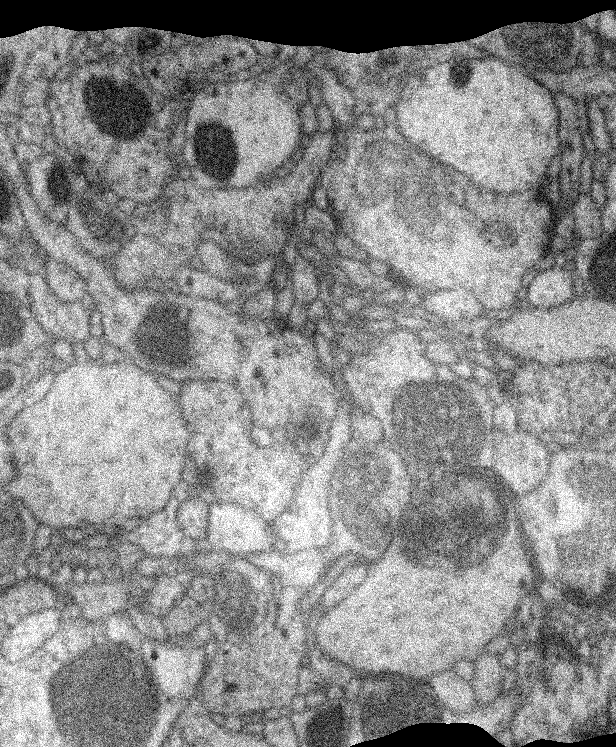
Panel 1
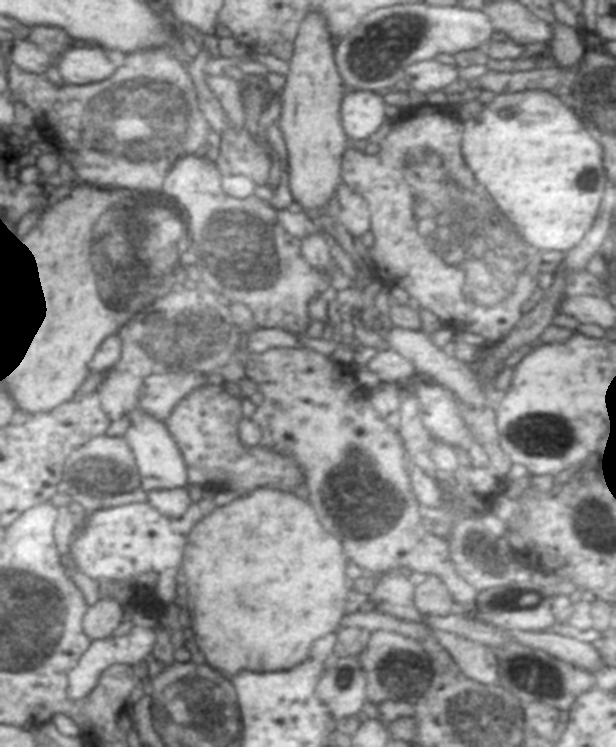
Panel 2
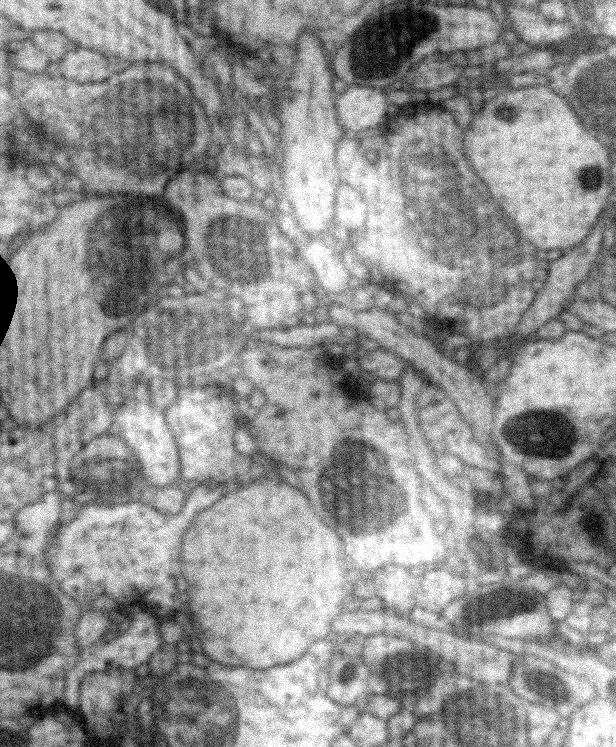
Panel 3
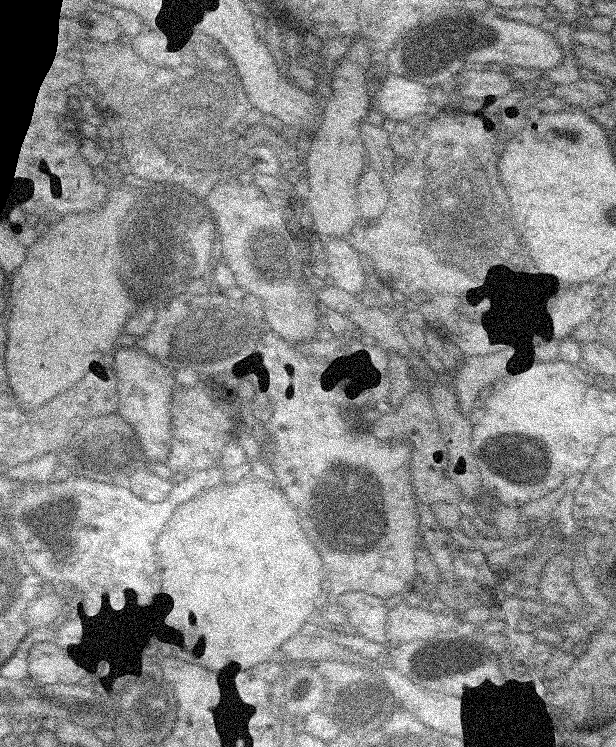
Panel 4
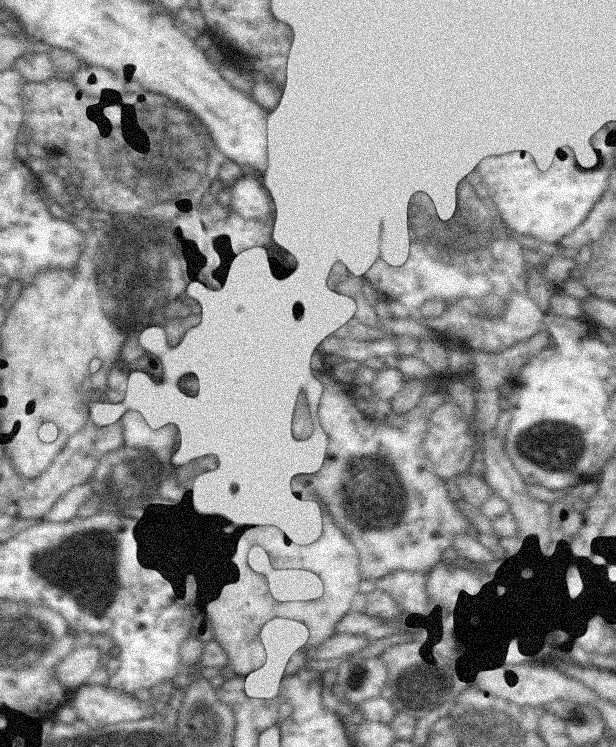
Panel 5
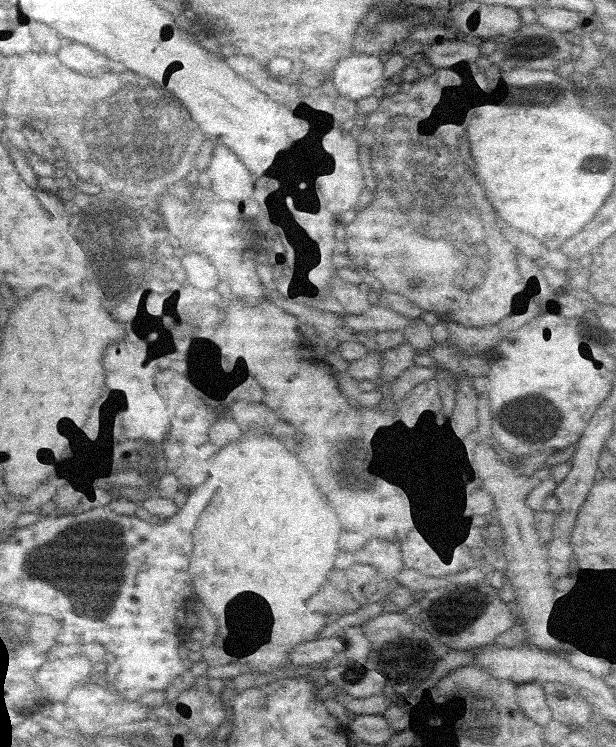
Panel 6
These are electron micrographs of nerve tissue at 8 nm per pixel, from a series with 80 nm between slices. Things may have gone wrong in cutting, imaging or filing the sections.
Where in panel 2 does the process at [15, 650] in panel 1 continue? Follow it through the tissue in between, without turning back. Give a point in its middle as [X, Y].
[134, 647]

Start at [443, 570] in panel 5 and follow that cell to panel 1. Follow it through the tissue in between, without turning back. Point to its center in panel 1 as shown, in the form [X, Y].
[67, 287]

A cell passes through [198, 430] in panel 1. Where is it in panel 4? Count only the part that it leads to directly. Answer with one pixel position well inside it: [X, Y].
[204, 418]

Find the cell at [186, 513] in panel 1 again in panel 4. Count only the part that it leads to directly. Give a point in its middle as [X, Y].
[150, 487]

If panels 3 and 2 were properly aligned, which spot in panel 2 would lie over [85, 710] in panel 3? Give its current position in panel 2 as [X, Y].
[85, 710]

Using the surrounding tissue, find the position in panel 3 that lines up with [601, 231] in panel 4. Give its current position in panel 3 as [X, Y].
[582, 194]

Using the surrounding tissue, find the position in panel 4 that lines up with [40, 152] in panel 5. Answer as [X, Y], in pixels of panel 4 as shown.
[88, 108]

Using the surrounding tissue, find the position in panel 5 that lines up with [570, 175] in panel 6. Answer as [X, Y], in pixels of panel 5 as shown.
[568, 173]

